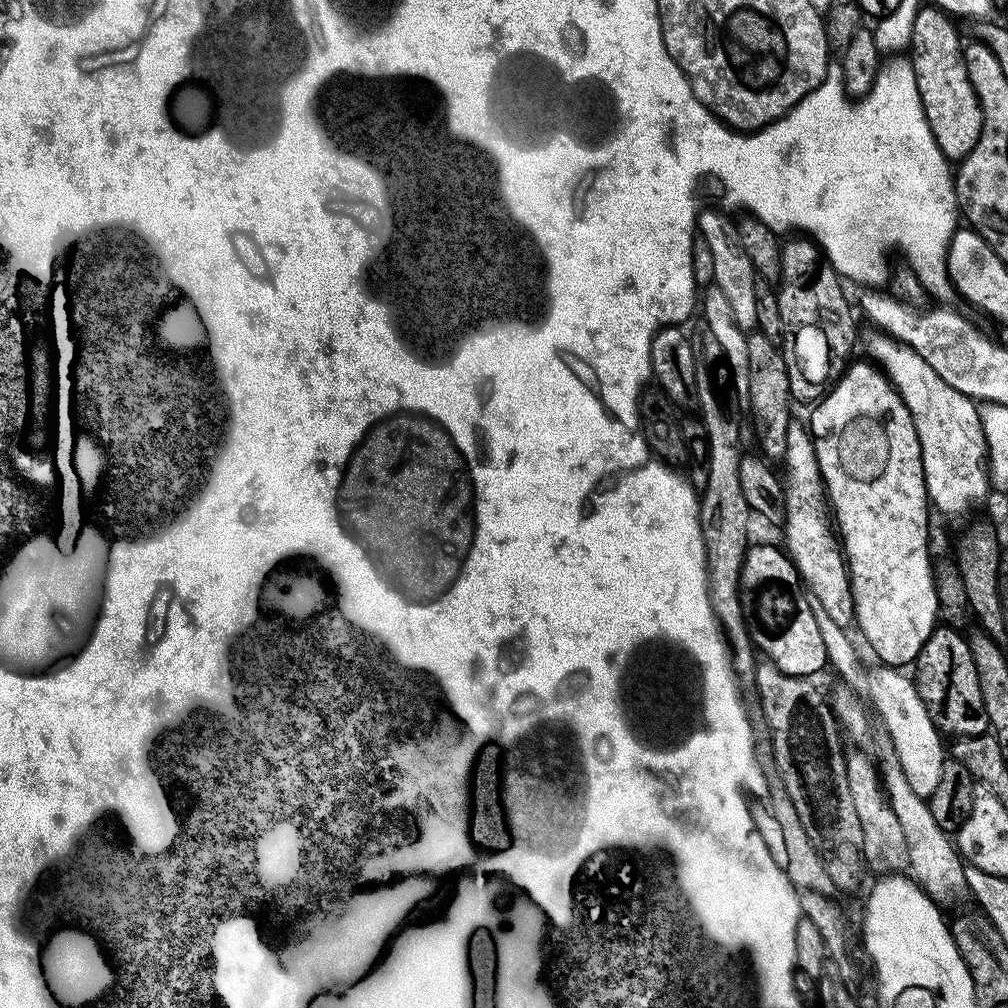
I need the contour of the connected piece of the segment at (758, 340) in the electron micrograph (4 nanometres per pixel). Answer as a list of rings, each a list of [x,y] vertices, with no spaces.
[[[756,330],[748,336],[748,390],[746,404],[752,407],[752,420],[756,423],[756,432],[760,435],[759,451],[769,461],[783,461],[786,454],[786,434],[794,420],[792,407],[794,401],[790,390],[790,378],[786,374],[784,353],[777,341],[766,338]]]

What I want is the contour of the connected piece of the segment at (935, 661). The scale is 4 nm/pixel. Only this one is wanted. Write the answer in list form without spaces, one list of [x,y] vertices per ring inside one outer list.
[[[937,626],[930,634],[930,638],[922,646],[922,650],[914,661],[914,683],[930,718],[948,738],[978,736],[989,731],[986,718],[986,706],[982,706],[982,689],[978,686],[978,670],[974,670],[974,658],[970,654],[970,646],[967,639],[959,636],[952,628]]]

